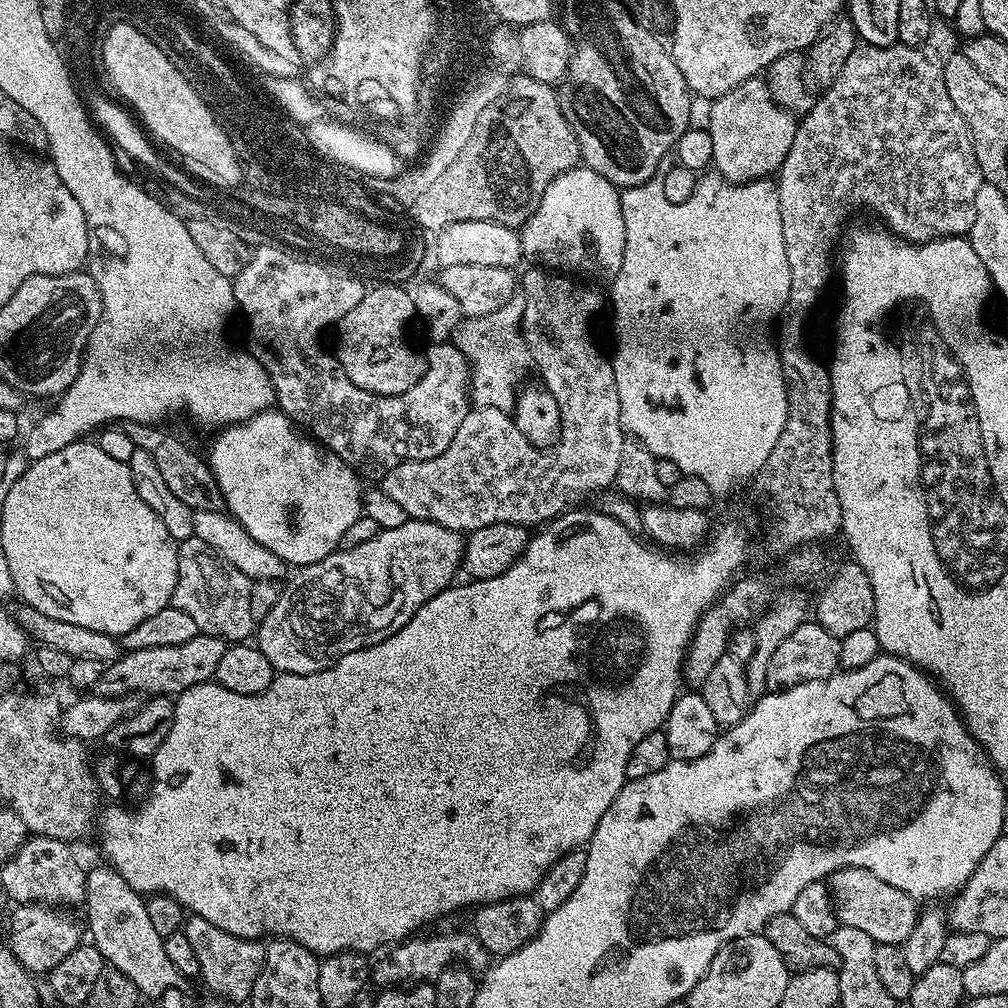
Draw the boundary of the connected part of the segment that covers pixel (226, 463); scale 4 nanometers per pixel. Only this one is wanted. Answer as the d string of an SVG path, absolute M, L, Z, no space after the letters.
M279 410L259 412L251 420L245 420L243 424L225 427L221 432L224 433L213 442L212 453L207 454L206 463L212 469L212 477L216 479L216 484L220 488L220 495L223 503L226 505L227 511L250 534L250 538L256 540L262 546L268 548L268 550L272 550L288 566L313 564L322 558L326 558L332 552L337 551L342 534L346 534L346 529L362 515L362 488L356 485L356 479L358 479L357 473L349 468L348 465L341 462L339 458L332 455L331 452L321 447L319 443L313 442L307 435L297 431L292 421Z

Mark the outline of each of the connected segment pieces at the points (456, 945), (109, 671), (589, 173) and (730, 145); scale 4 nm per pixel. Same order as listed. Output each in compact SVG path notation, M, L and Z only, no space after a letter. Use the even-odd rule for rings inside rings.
M471 931L448 932L445 936L432 936L422 940L408 938L397 943L376 965L371 965L370 980L379 986L404 986L421 982L435 981L436 977L444 973L444 969L453 962L459 962L469 970L487 969L490 964L490 954L478 937ZM393 951L393 952L392 952Z
M198 635L182 646L154 646L133 652L125 651L120 659L113 660L103 669L94 689L97 696L127 697L127 692L144 694L179 694L199 684L209 683L216 675L226 644L216 636Z
M587 166L574 167L550 182L547 190L540 195L540 203L536 205L535 212L525 220L524 227L519 229L518 235L523 255L537 256L541 260L537 260L541 265L551 266L556 270L567 270L572 274L585 272L588 276L615 278L624 261L626 246L620 192L615 184L602 178L594 169Z
M753 78L742 82L734 90L722 94L711 101L706 127L710 134L710 142L714 142L712 164L715 171L723 176L729 184L749 184L751 180L762 180L771 177L779 169L786 158L790 146L794 142L797 121L791 120L783 112L781 105L772 96L767 83L763 79Z

